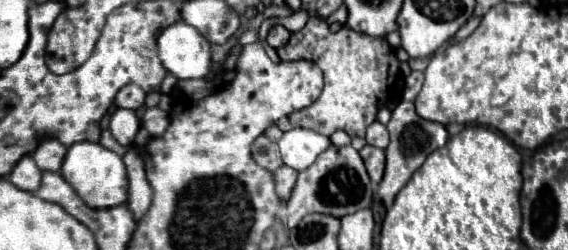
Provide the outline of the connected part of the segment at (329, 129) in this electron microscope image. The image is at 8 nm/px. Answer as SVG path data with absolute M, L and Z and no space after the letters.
M310 16L306 26L300 32L290 36L290 42L278 50L282 60L310 60L316 62L324 72L324 90L320 98L290 116L282 117L277 125L283 132L292 128L308 128L324 136L332 136L336 130L344 130L348 136L364 136L366 128L376 120L378 110L388 102L388 94L397 91L394 87L398 73L388 70L400 70L400 62L395 57L386 38L372 38L366 34L358 34L346 26L342 26L336 34L328 30L328 24Z

